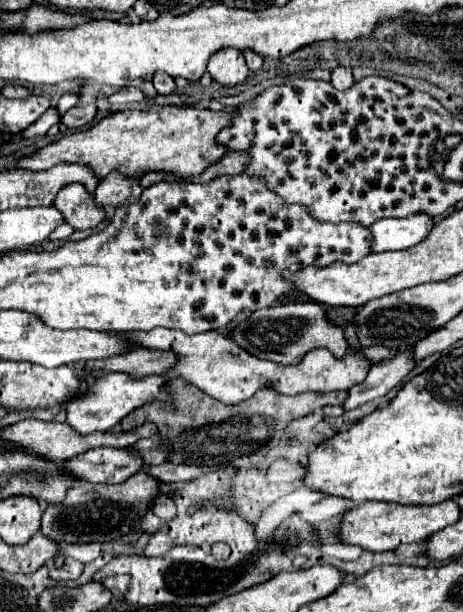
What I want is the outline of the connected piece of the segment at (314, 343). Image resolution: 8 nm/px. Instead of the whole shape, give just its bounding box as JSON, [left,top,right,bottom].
[233,303,349,365]

